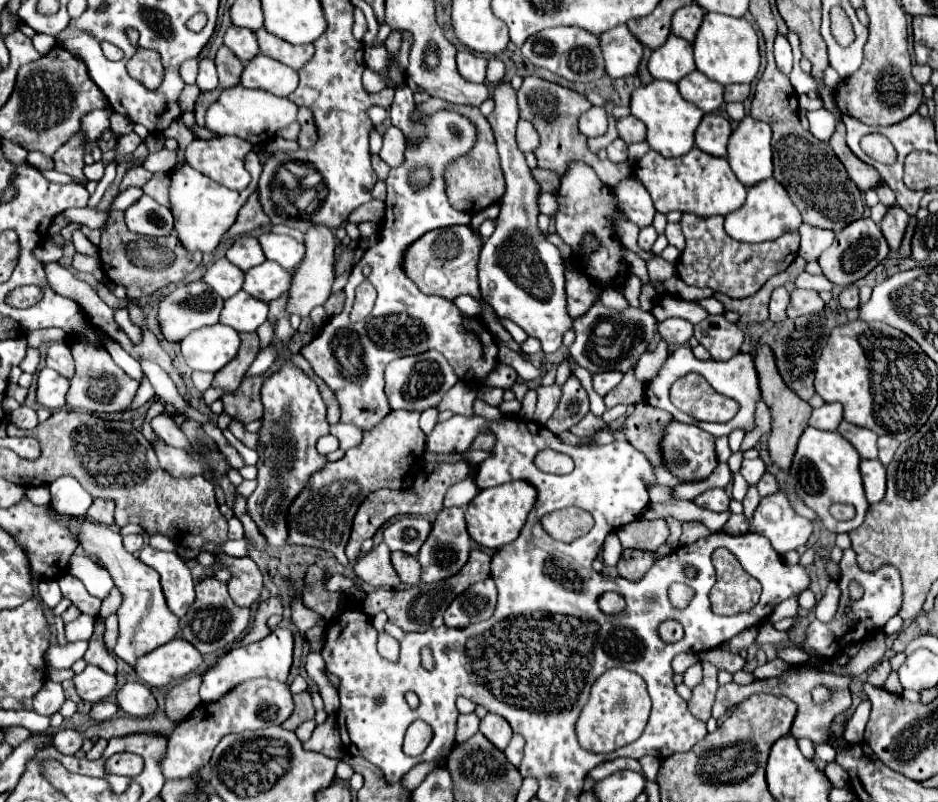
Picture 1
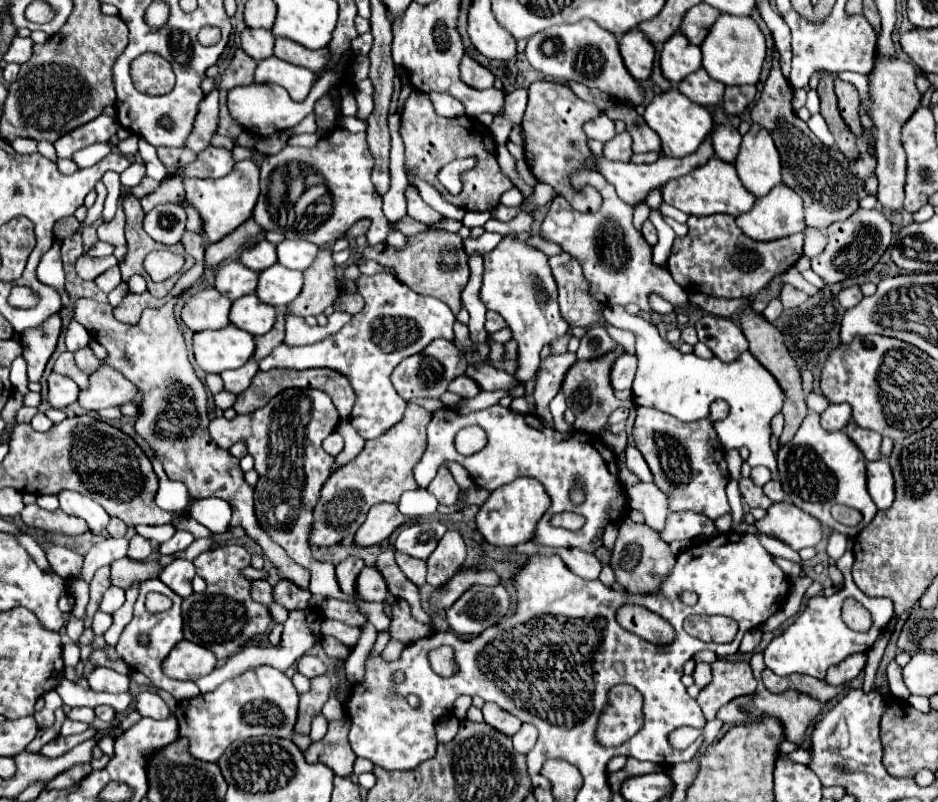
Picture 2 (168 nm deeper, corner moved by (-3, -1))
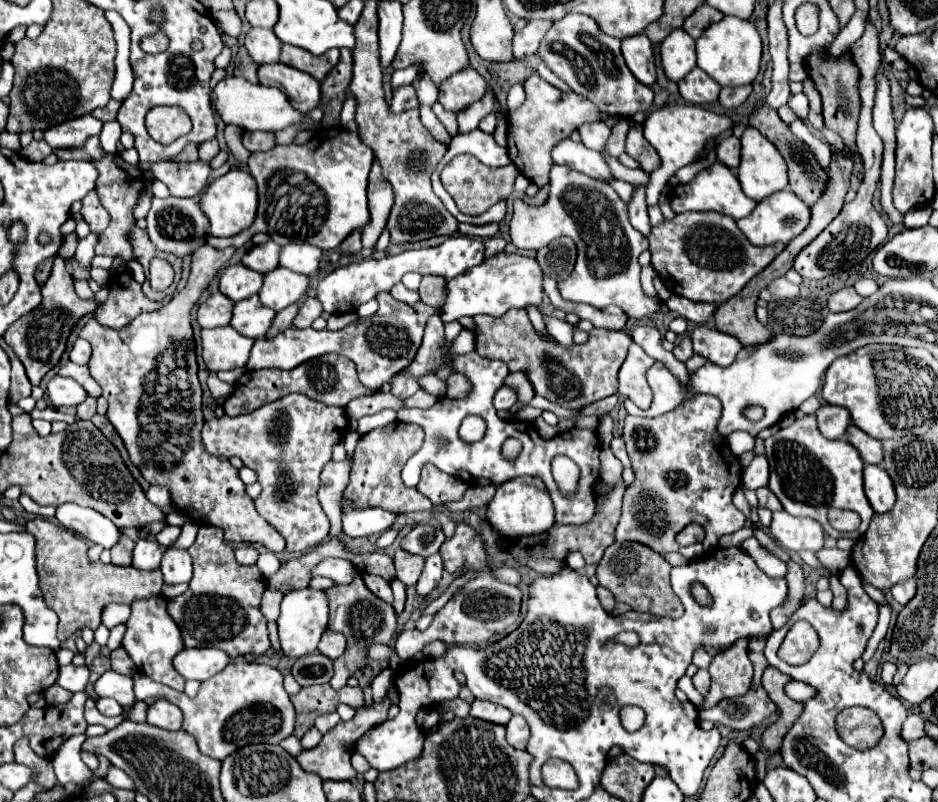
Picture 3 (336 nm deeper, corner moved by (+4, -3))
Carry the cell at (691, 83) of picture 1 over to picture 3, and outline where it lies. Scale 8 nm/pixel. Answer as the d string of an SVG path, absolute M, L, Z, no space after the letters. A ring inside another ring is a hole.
M696 66L692 72L688 72L688 76L684 76L684 80L678 82L678 90L686 102L702 106L718 100L720 84L716 84L704 70Z

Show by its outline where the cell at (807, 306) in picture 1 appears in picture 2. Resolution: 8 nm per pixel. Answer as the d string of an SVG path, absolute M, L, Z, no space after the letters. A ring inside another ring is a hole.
M783 284L781 286L781 294L779 294L779 300L783 304L783 308L795 308L795 306L801 306L809 296L797 288L793 288L791 284Z

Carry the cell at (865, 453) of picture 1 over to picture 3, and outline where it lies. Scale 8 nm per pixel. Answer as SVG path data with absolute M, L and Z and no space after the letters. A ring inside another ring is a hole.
M854 424L848 426L844 440L848 440L860 452L864 464L880 464L882 462L882 442L868 436L860 428L856 428Z

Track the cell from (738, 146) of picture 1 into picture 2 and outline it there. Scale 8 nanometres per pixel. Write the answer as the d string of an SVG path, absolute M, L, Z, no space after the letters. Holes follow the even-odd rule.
M751 124L743 136L735 168L743 186L757 198L781 184L781 158L763 126Z

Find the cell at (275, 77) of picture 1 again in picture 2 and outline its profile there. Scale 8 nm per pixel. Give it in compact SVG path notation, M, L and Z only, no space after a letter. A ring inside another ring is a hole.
M277 56L265 58L255 70L255 82L279 84L289 92L289 96L295 102L303 102L307 98L315 80L317 80L317 76L311 70L293 66L285 60L279 60Z

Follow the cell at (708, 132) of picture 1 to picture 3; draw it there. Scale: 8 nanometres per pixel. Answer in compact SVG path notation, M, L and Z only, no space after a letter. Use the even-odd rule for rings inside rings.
M728 136L724 138L718 146L716 146L716 158L726 164L728 168L738 168L740 164L740 140L736 136Z

